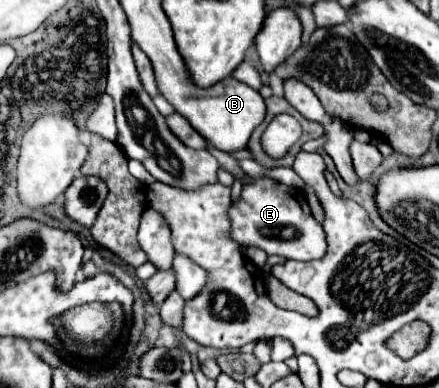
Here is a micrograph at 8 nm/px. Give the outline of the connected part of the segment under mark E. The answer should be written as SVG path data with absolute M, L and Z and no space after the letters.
M250 178L242 188L240 200L230 206L228 216L232 218L230 236L242 246L262 248L266 254L284 256L290 260L318 260L326 254L326 236L322 226L314 220L306 198L302 196L298 202L296 190L268 180L268 178Z

